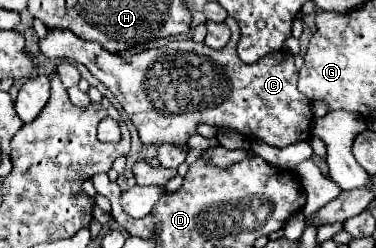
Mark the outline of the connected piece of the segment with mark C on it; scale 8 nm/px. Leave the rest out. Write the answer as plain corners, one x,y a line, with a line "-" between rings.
228,16
226,26
232,36
224,50
210,50
202,42
194,40
174,40
162,48
144,50
138,54
122,56
104,50
98,42
88,42
74,36
70,30
50,30
46,38
40,40
40,52
48,58
60,58
68,62
84,64
120,102
124,112
130,116
144,144
162,144
162,142
188,142
192,134
196,134
198,124
210,124
226,130
234,130
244,134
246,138
260,138
270,146
290,146
294,142
310,140
312,134
312,104
310,100
298,92
296,80
298,70
294,66
294,56
288,50
278,50
274,54
266,54
254,64
240,62
236,54
236,42
240,38
238,24

